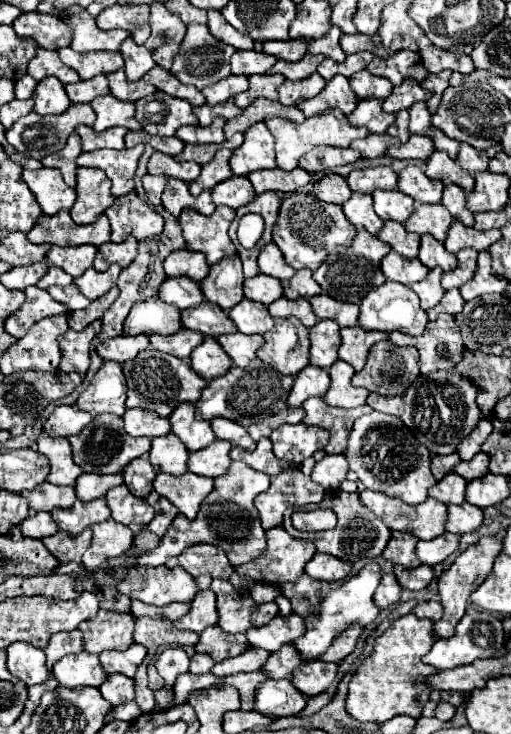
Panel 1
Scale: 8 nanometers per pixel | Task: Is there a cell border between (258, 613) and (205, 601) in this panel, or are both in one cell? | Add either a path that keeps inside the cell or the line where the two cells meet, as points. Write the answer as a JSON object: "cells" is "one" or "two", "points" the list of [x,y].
{"cells":"two","points":[[210,589],[211,591],[215,592],[217,600],[216,608],[219,616],[217,625]]}

